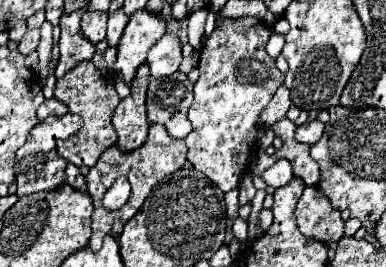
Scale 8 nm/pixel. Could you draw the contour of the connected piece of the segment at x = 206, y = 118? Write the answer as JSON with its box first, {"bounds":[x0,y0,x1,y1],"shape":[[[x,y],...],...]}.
{"bounds":[184,18,284,192],"shape":[[[218,18],[216,30],[208,36],[200,54],[200,78],[194,84],[194,102],[188,110],[192,132],[184,142],[192,166],[204,172],[222,192],[236,188],[242,180],[252,148],[256,150],[258,116],[284,82],[284,74],[264,50],[268,38],[270,28],[258,18]]]}

